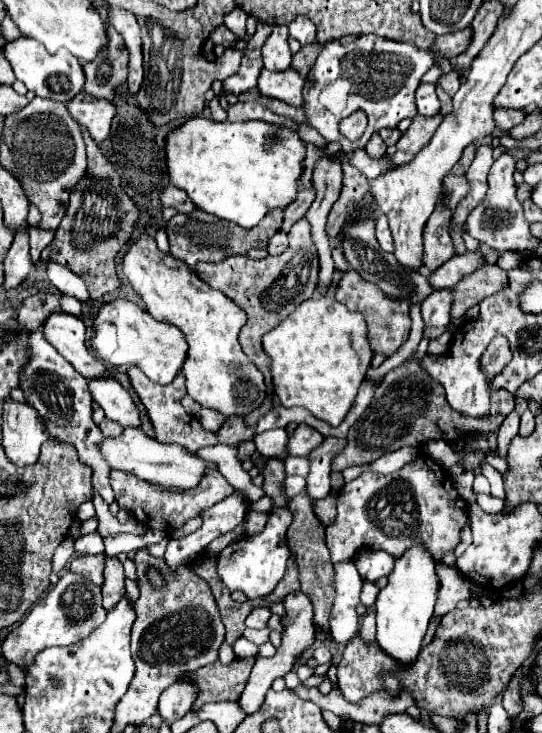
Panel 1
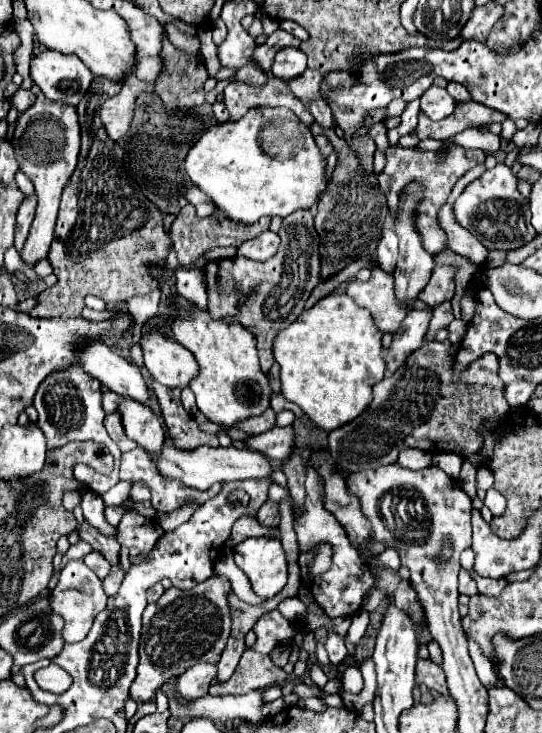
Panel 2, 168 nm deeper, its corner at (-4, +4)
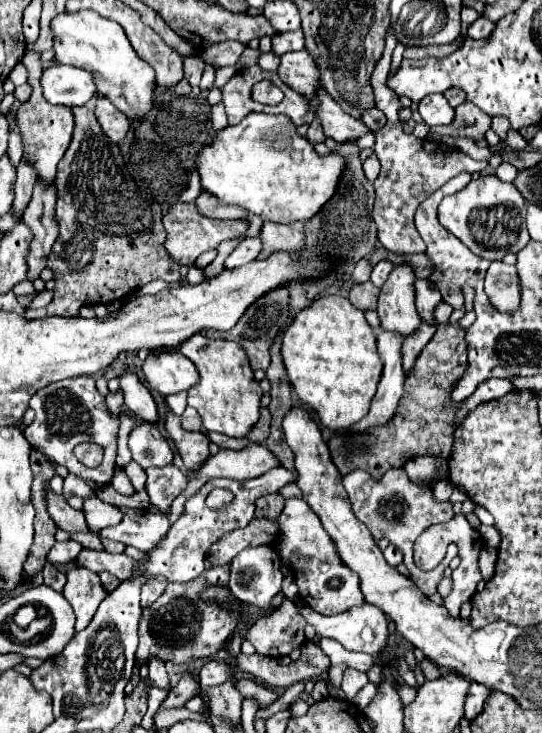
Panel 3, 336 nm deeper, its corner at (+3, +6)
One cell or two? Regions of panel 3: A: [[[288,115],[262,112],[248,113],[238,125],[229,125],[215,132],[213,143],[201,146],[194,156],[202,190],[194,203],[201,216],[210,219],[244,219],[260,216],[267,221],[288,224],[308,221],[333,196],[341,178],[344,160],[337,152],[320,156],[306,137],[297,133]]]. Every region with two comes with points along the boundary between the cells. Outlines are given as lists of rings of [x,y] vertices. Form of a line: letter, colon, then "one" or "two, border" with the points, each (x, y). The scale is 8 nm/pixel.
A: two, border (202, 190), (204, 189), (213, 195), (221, 203), (243, 208), (249, 214)

